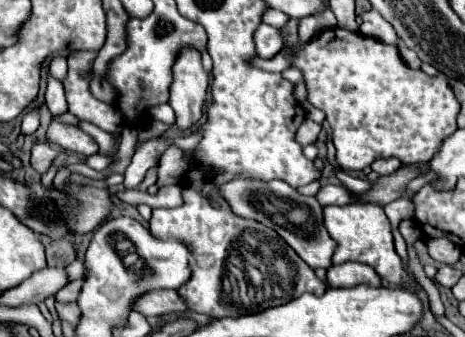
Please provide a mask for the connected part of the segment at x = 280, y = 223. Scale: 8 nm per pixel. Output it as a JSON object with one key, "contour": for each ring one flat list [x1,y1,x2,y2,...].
{"contour":[[236,177,228,183,218,185,216,189,218,189,218,195,228,203,234,215,242,219,254,219,274,229,312,269,318,269,318,267,328,269,332,265,332,249,336,249,336,243,324,229,322,207,314,197,300,195,286,181,280,181,280,179,260,181,260,179]]}

